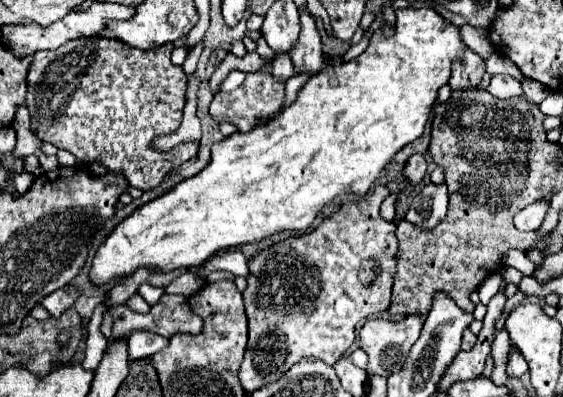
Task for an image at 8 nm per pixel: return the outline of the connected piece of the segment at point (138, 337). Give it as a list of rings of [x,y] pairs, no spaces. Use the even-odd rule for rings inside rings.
[[[139,330],[139,332],[133,332],[129,338],[129,356],[131,356],[131,360],[149,358],[149,356],[157,354],[159,350],[163,350],[167,344],[169,344],[167,338],[155,334],[155,332]]]

